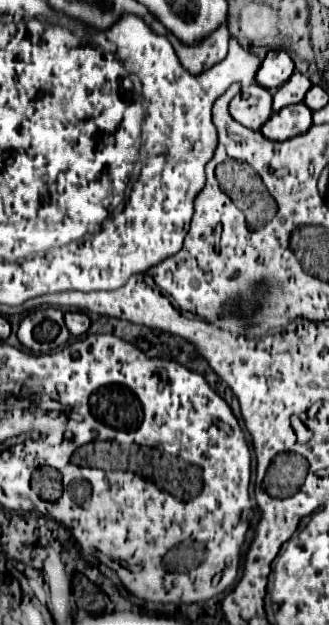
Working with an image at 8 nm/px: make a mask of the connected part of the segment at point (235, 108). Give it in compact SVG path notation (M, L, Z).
M253 83L249 87L241 87L241 91L233 97L229 105L229 113L243 127L259 131L261 125L273 115L273 97L267 89Z

